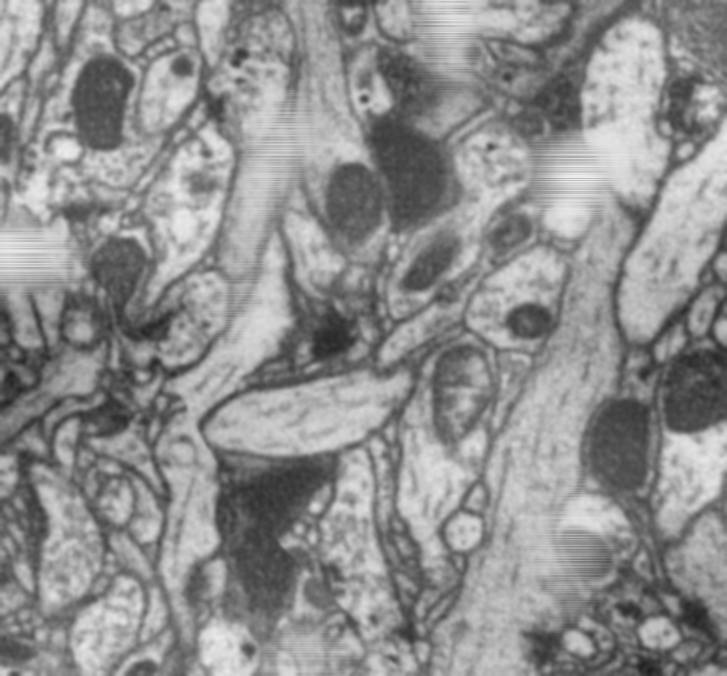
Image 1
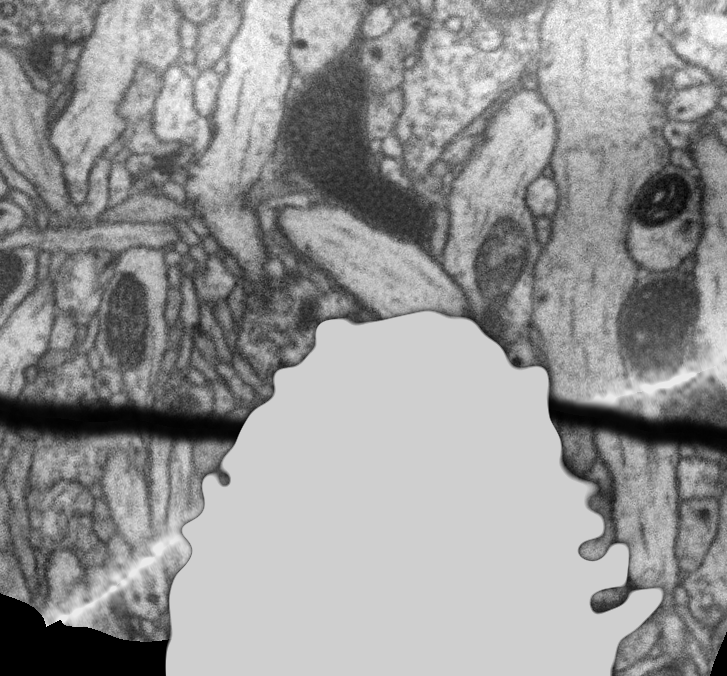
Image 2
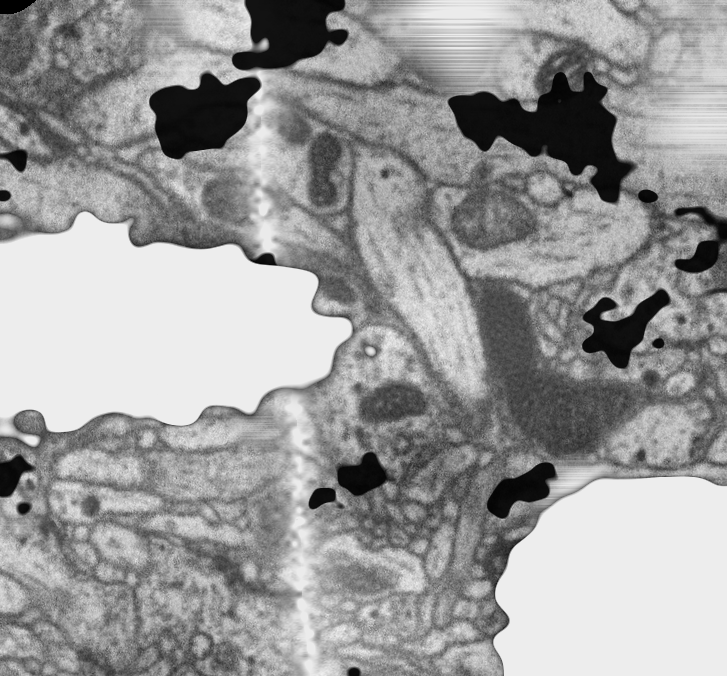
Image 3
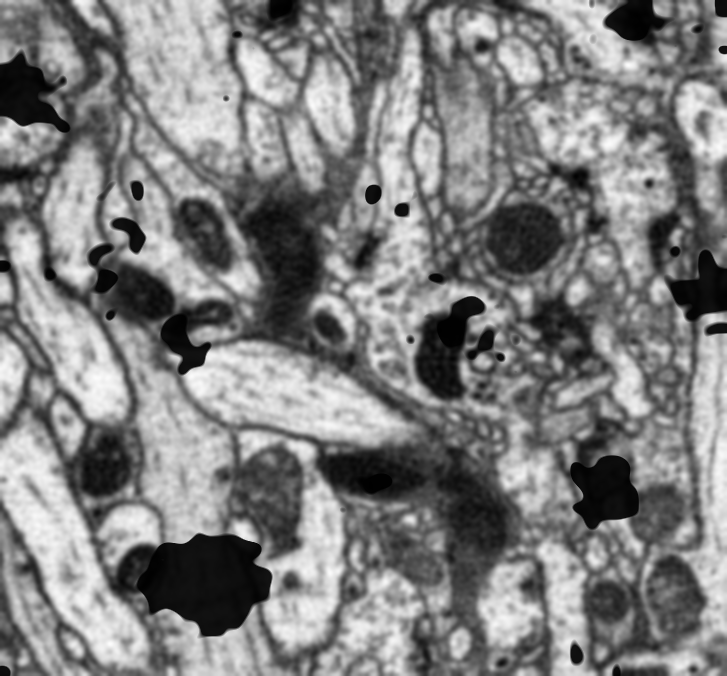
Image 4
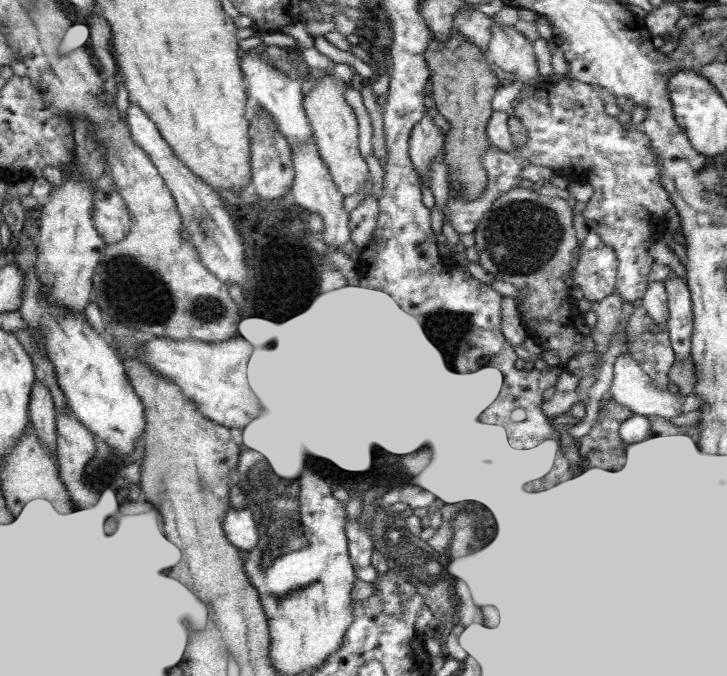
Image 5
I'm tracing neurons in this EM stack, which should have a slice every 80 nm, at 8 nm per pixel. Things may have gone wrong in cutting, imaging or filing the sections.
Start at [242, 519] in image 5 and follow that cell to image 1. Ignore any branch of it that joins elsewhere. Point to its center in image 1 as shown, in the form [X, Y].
[463, 533]

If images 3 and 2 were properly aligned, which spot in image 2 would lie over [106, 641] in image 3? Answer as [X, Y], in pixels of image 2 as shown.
[35, 510]

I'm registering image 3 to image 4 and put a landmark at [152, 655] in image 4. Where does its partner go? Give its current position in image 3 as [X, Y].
[649, 79]

